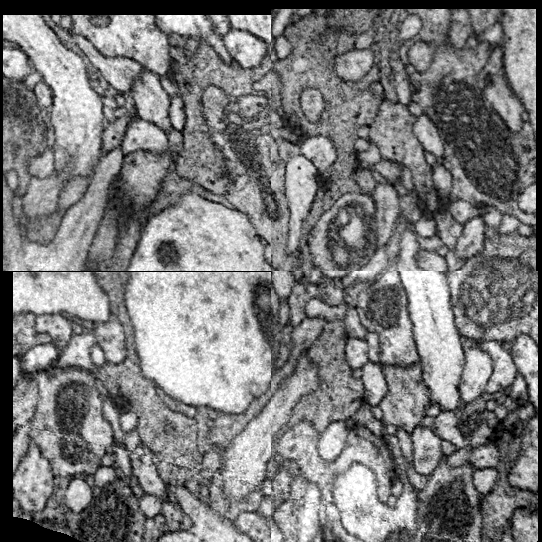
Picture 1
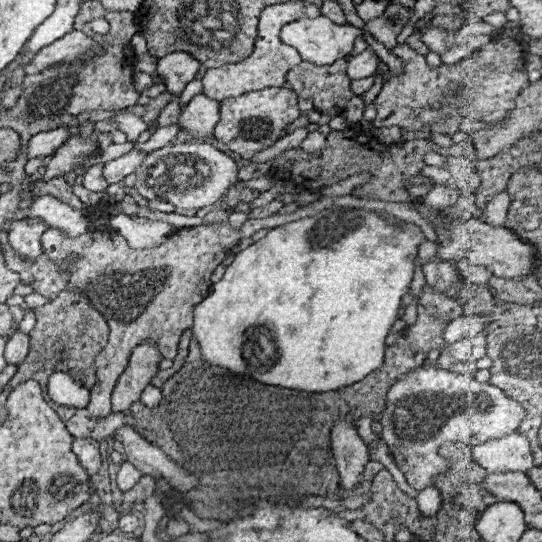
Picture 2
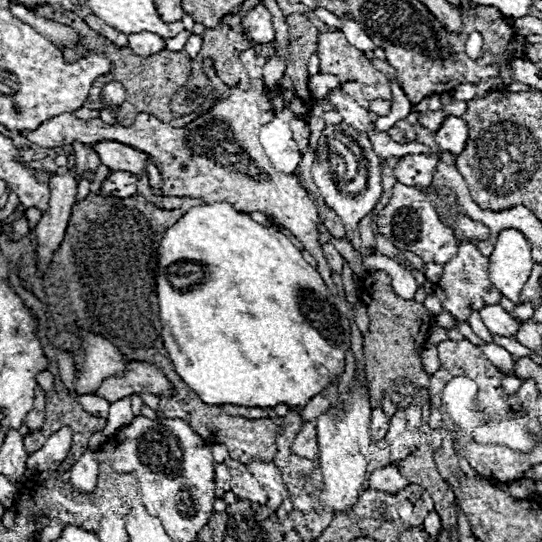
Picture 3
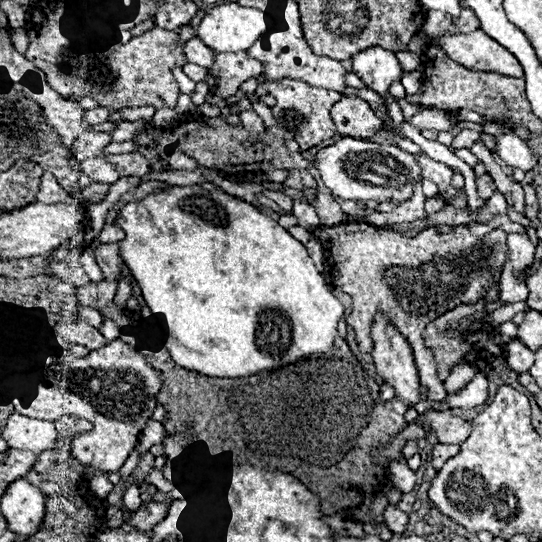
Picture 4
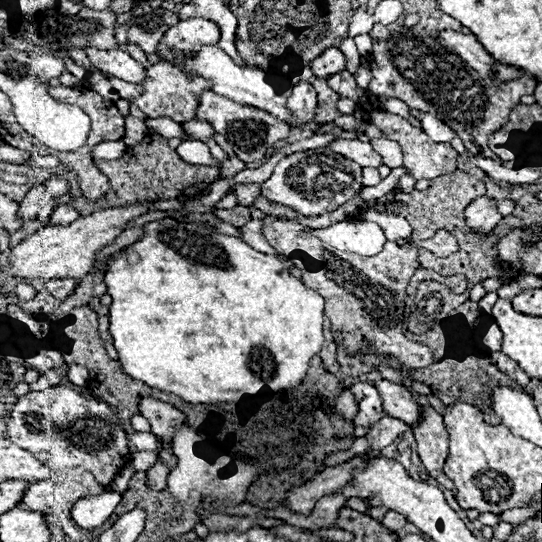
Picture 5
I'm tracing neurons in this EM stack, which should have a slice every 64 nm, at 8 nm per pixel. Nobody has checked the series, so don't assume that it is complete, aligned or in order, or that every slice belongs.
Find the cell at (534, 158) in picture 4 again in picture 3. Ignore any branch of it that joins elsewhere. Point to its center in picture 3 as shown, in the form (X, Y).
(357, 39)

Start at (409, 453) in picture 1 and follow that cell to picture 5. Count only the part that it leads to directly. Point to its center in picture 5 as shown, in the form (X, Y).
(126, 90)

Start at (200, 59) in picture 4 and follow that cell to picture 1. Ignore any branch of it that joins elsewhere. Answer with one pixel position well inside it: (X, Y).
(426, 451)

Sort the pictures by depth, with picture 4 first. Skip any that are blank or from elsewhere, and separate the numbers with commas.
4, 2, 3, 5, 1

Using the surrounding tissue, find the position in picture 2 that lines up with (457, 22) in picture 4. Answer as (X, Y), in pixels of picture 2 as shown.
(99, 23)

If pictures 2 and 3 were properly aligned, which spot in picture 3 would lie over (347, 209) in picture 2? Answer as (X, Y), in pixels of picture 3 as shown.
(348, 332)

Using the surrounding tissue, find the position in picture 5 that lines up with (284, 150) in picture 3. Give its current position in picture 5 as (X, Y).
(354, 233)

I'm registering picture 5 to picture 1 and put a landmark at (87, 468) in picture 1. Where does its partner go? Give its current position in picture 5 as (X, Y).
(22, 406)

